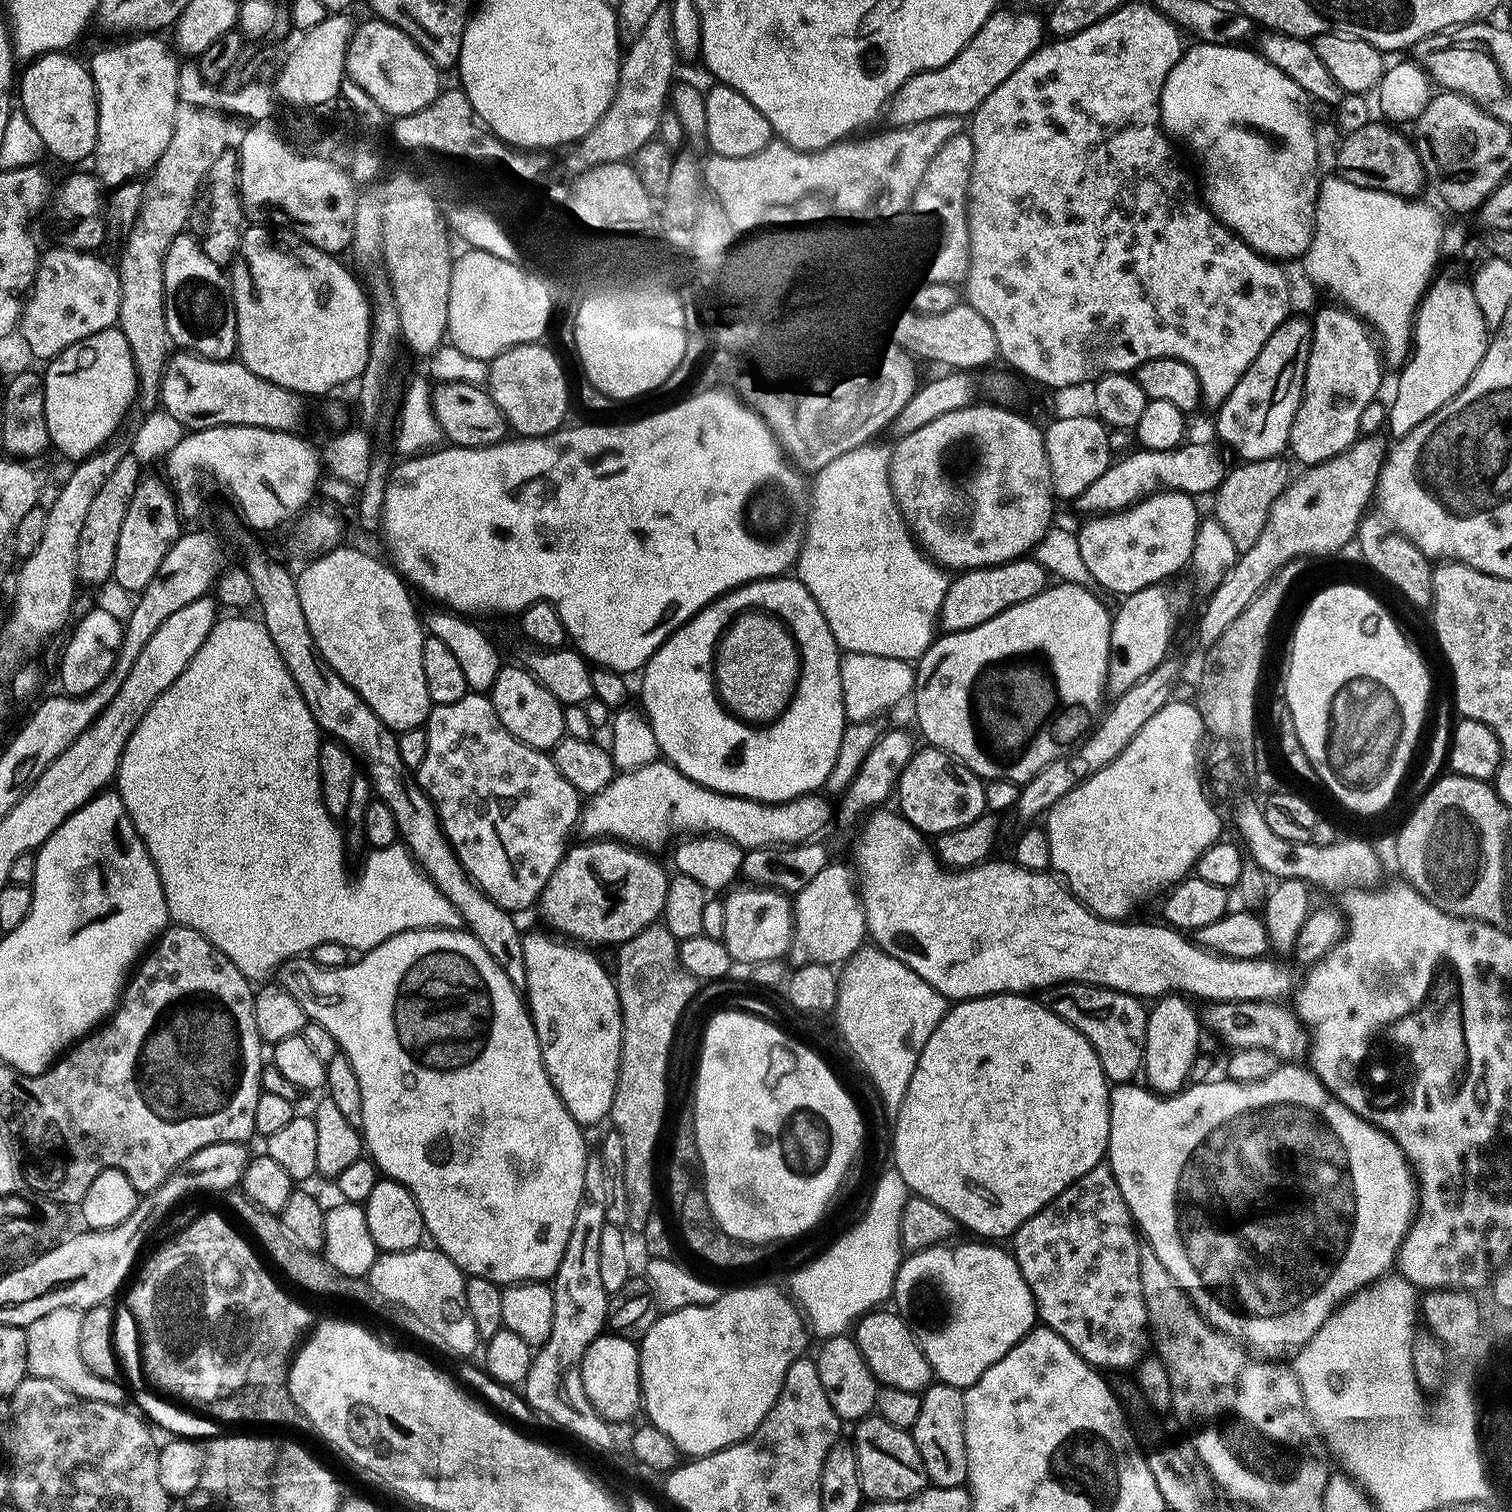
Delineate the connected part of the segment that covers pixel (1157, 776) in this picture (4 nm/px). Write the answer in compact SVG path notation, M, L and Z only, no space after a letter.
M1195 703L1167 704L1142 726L1138 738L1110 767L1074 789L1048 813L1051 871L1080 903L1103 920L1127 921L1139 904L1189 879L1202 854L1221 843L1220 816L1208 801L1202 770L1200 774L1200 743L1204 736L1203 716Z

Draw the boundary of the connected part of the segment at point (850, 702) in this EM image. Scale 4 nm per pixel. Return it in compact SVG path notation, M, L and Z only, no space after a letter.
M845 653L840 661L843 702L846 706L849 723L871 723L878 716L913 695L916 687L915 667L909 662L900 659L878 658L877 655Z

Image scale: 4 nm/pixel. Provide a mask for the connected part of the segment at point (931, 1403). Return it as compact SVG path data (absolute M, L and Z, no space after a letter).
M936 1382L922 1397L921 1414L911 1434L922 1454L922 1462L926 1462L929 1481L938 1488L965 1487L968 1482L968 1451L964 1392L949 1384Z

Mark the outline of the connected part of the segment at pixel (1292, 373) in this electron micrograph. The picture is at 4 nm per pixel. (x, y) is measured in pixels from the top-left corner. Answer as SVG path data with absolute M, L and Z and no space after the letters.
M1289 317L1274 332L1274 338L1262 346L1262 354L1246 370L1246 374L1234 386L1234 394L1218 410L1216 432L1221 445L1229 444L1241 457L1241 461L1253 464L1263 460L1283 457L1289 451L1292 431L1300 403L1304 397L1306 370L1312 353L1312 324Z

